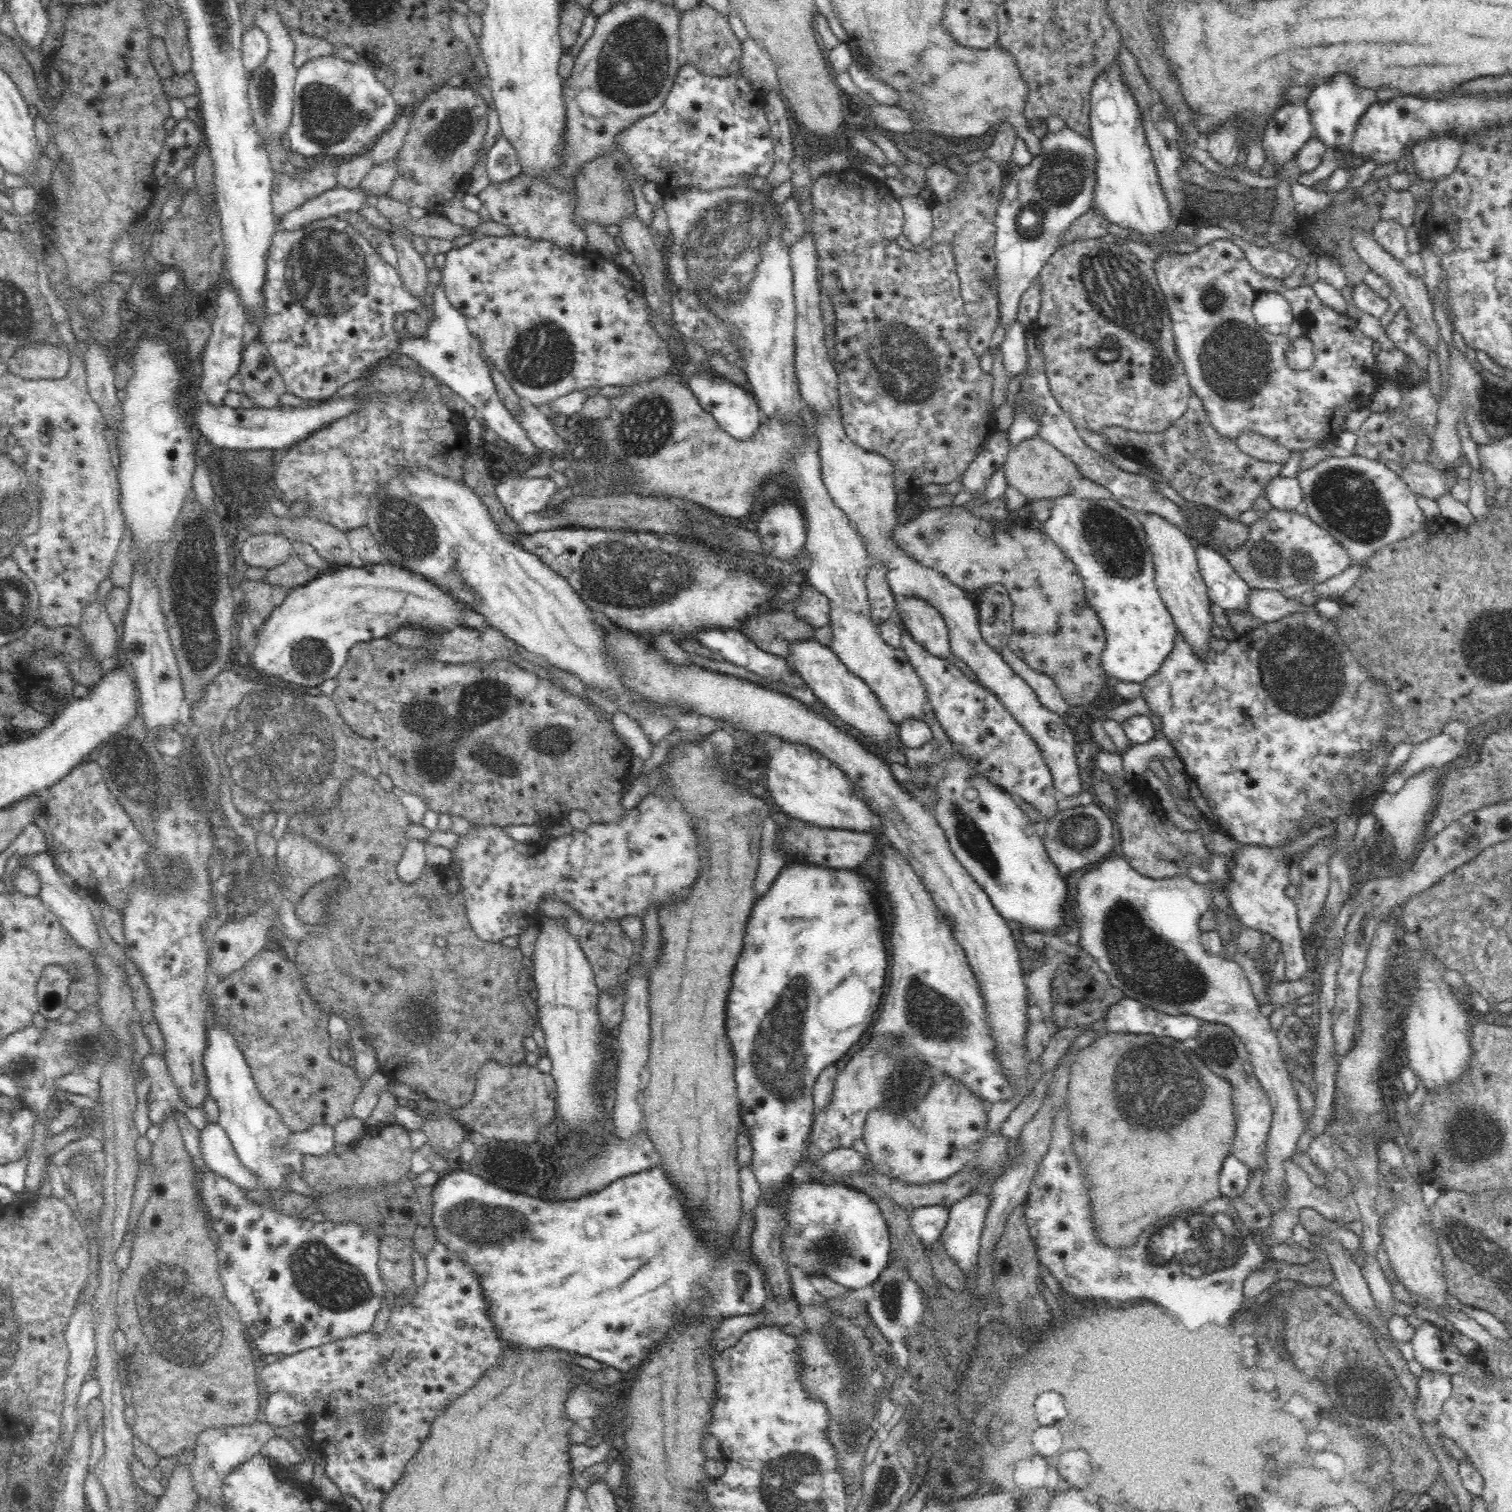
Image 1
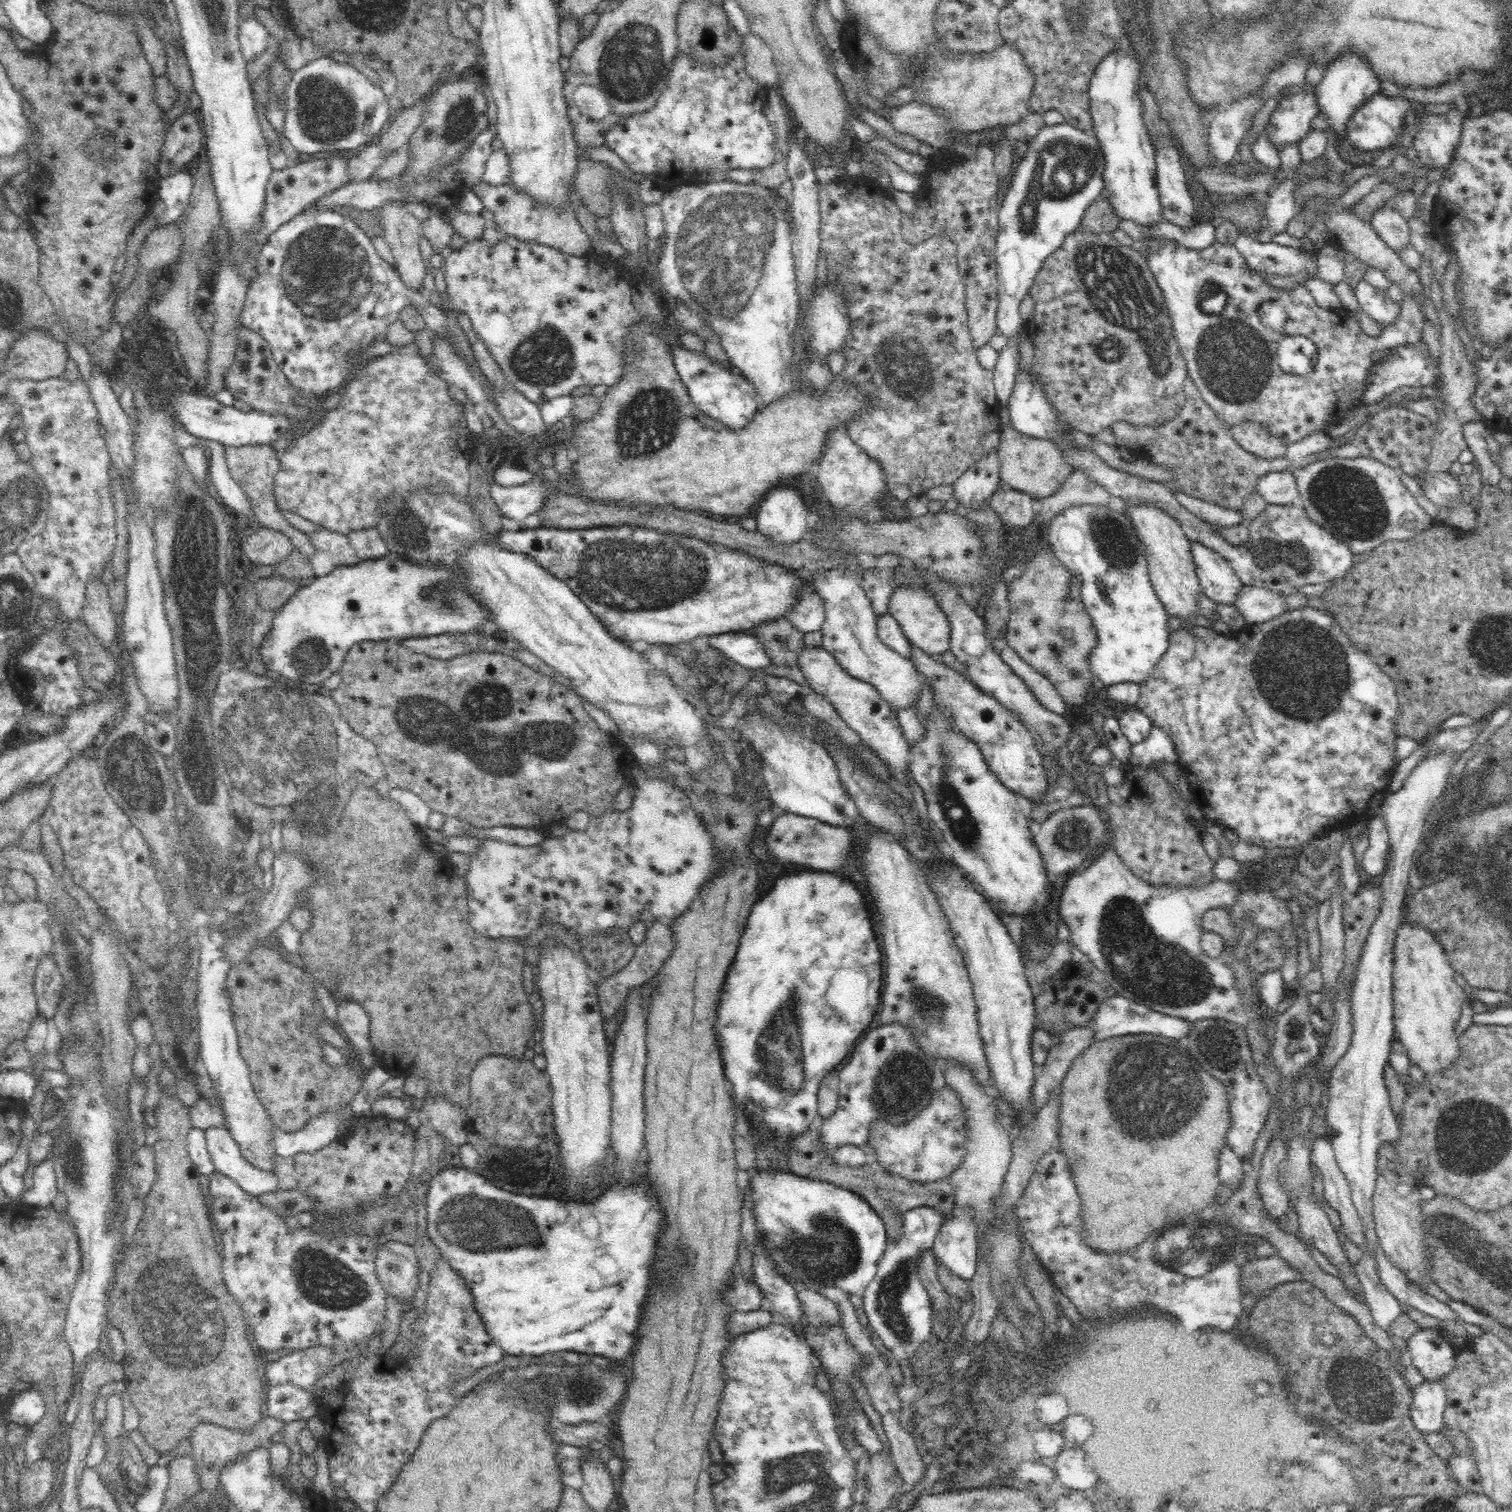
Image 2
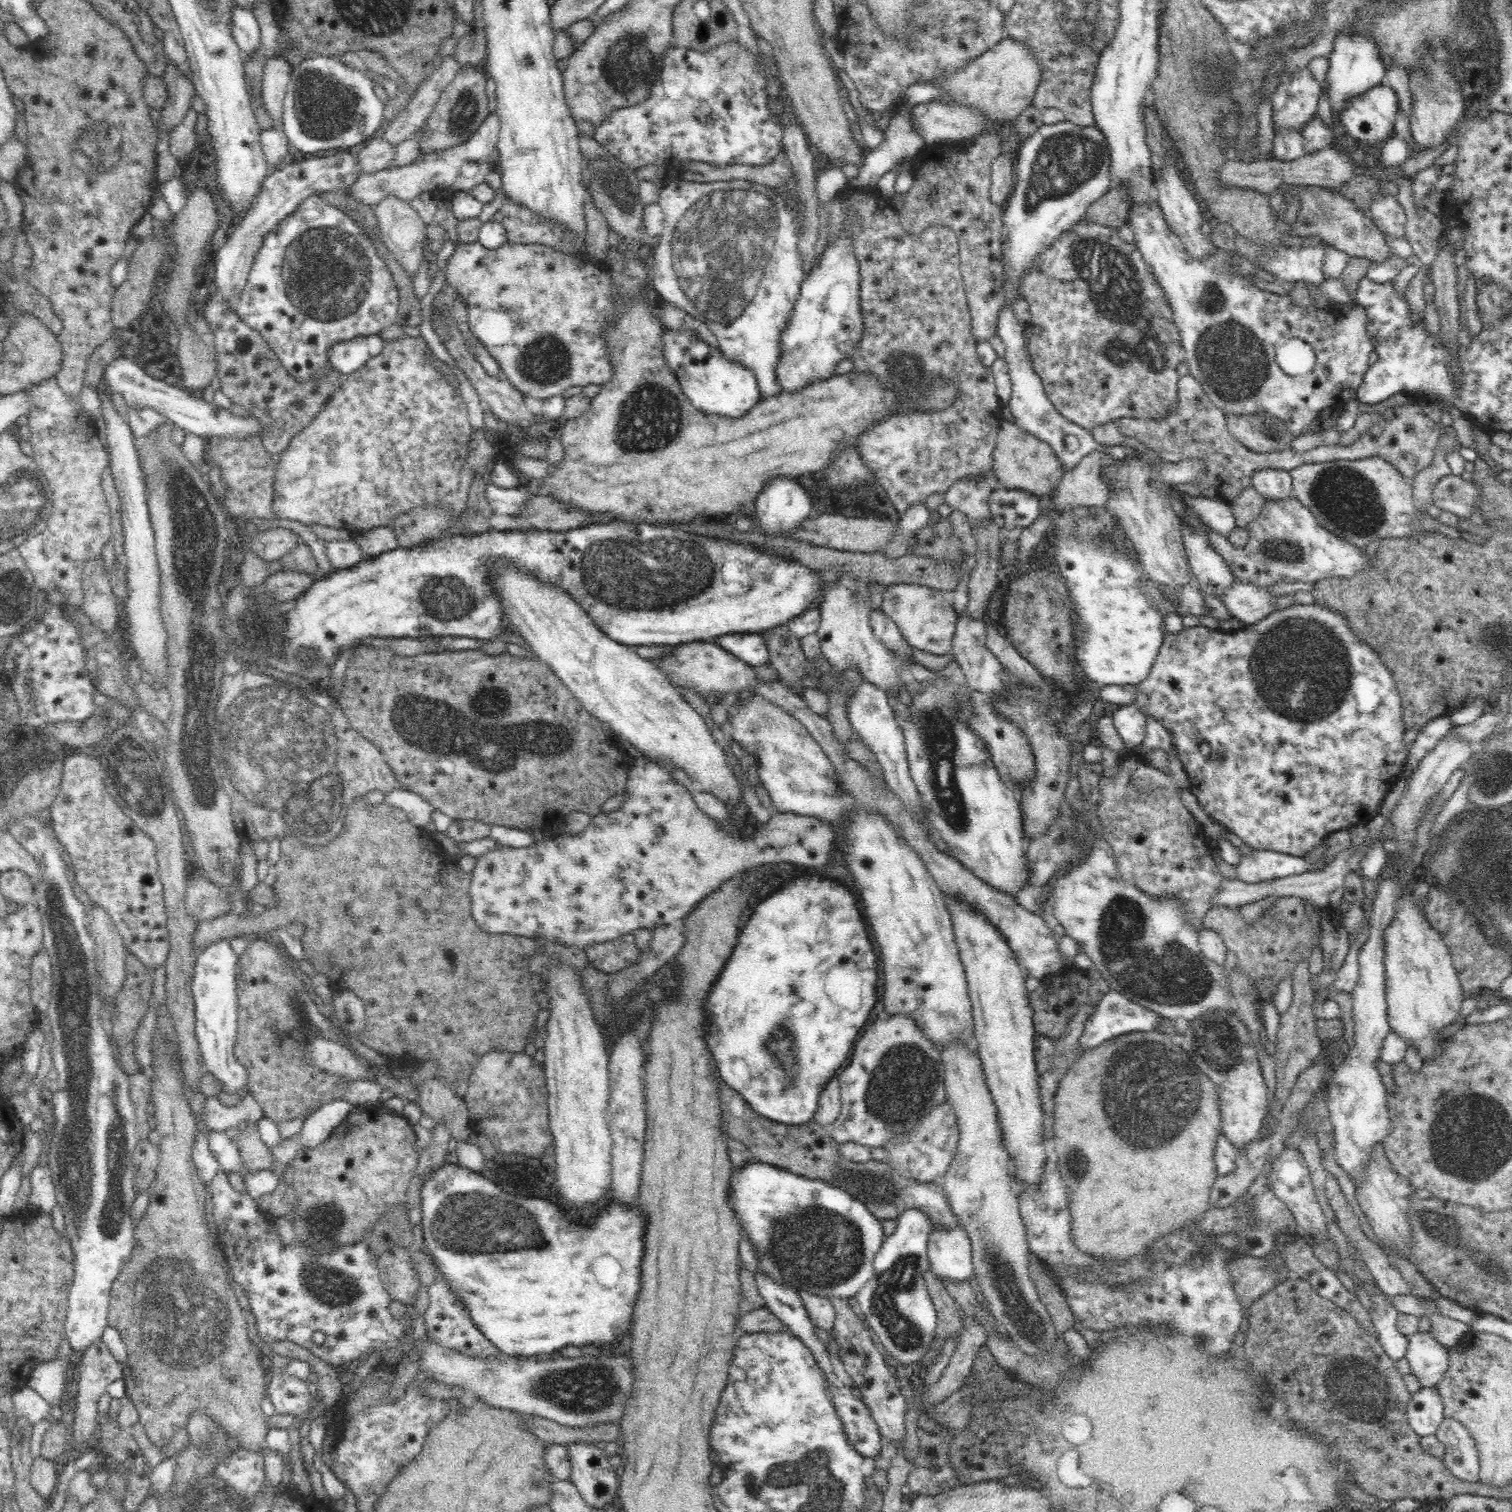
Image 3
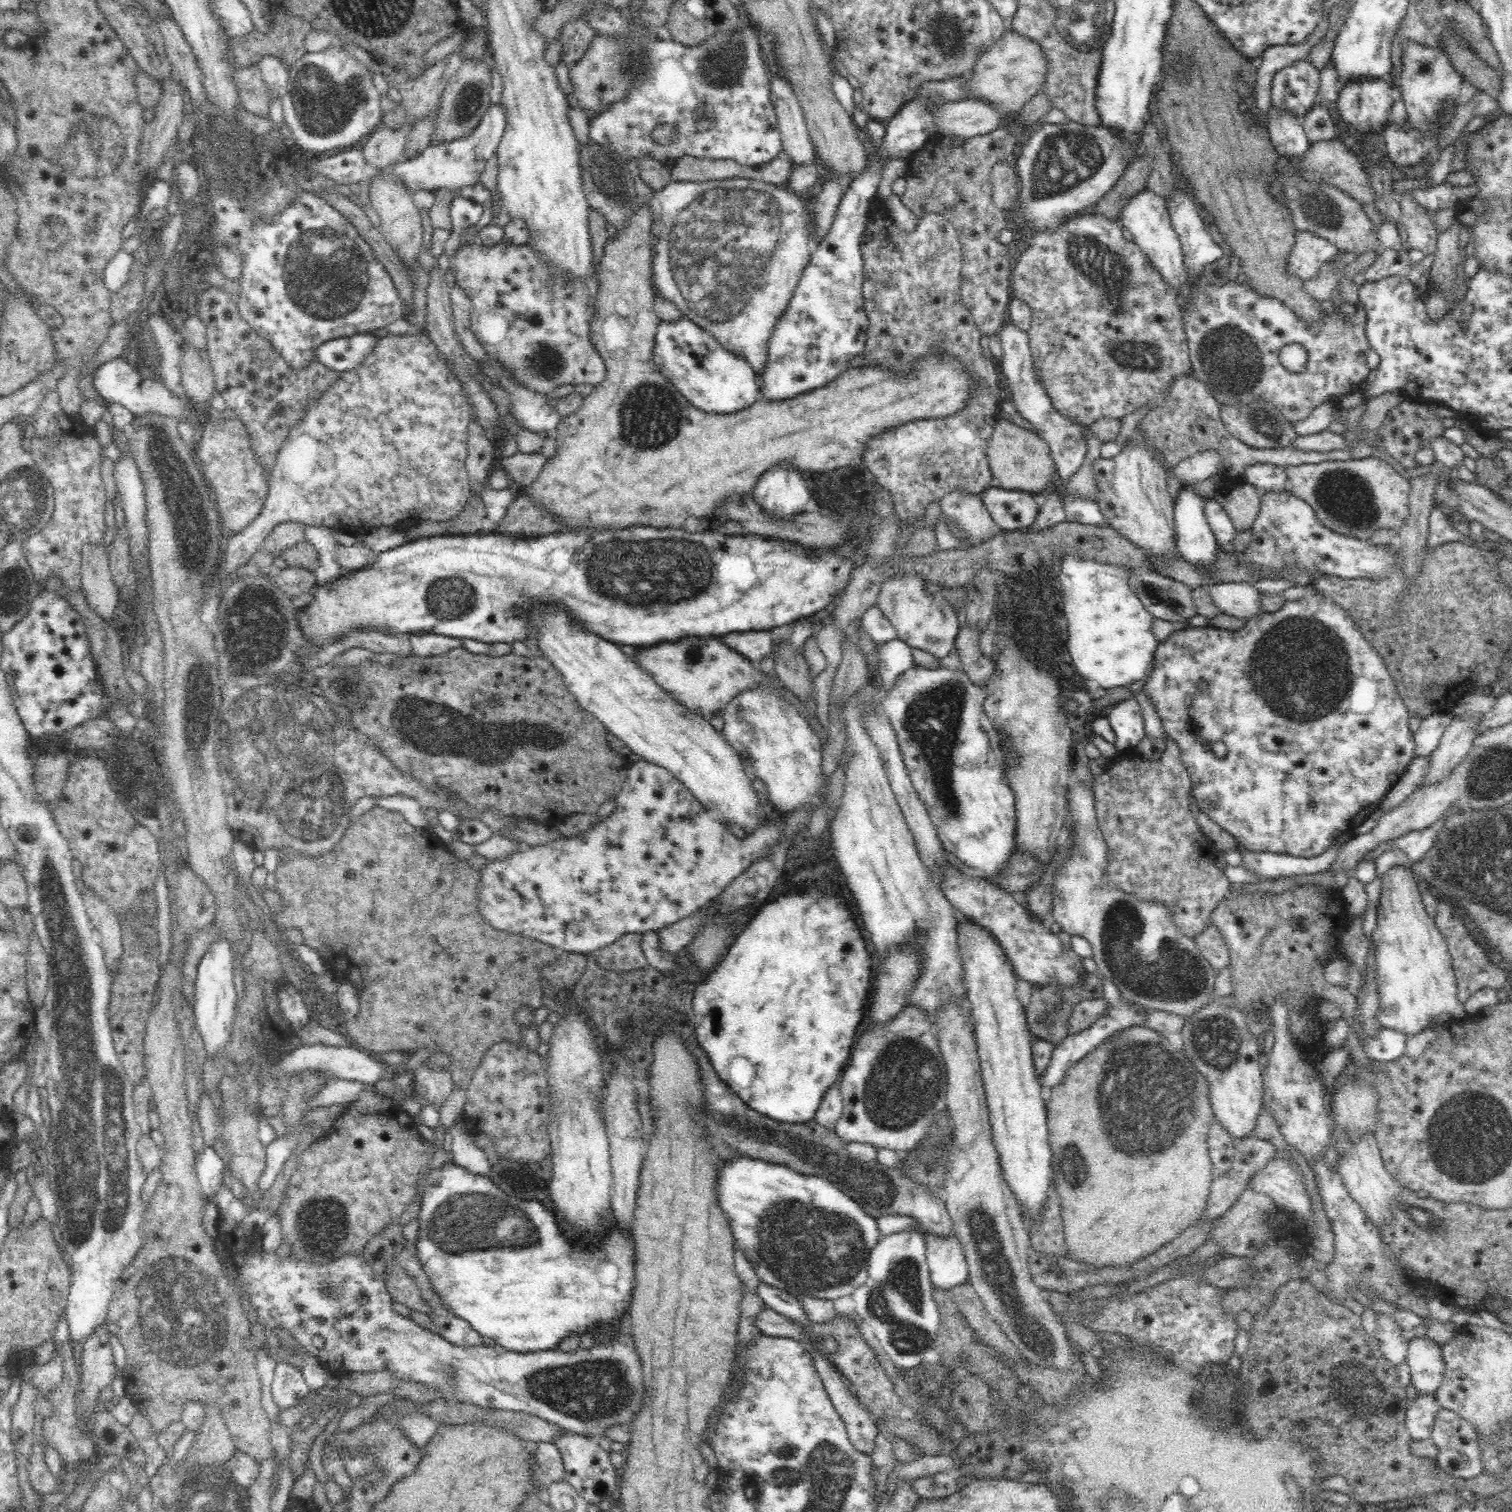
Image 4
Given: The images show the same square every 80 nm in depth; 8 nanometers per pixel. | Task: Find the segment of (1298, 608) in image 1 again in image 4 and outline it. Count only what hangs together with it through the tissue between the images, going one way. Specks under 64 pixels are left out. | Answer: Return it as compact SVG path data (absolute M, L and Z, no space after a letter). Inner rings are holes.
M1246 582L1216 583L1209 586L1208 594L1214 606L1230 616L1248 620L1262 612L1260 609L1262 592Z

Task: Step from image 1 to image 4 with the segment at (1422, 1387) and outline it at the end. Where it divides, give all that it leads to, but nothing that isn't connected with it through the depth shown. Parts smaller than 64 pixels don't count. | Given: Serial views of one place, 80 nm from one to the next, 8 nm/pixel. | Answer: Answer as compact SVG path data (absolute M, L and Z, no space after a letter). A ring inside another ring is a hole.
M1419 1394L1416 1399L1409 1402L1405 1423L1412 1440L1431 1438L1435 1425L1435 1416L1440 1406L1434 1394Z

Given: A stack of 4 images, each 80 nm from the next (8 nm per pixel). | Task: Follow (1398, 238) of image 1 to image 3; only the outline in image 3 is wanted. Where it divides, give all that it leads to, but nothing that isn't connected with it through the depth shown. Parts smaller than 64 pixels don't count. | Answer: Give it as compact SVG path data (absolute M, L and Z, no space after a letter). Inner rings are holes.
M1376 193L1372 198L1369 215L1384 236L1389 234L1400 238L1405 235L1407 218L1397 197Z

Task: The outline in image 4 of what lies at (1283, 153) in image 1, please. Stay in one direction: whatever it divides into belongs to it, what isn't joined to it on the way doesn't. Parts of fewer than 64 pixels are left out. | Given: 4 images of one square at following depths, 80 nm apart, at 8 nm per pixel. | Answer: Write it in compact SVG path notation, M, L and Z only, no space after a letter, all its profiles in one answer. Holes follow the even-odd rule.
M1308 58L1293 60L1274 75L1271 86L1271 104L1278 111L1286 110L1301 120L1310 107L1318 102L1320 70Z

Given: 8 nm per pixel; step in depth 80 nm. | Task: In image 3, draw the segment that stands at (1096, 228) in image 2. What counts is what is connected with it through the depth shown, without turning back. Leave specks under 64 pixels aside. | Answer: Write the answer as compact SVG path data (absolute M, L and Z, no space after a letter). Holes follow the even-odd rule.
M1124 185L1111 188L1089 206L1084 217L1088 221L1098 221L1102 225L1116 229L1118 226L1127 224L1128 198L1130 198L1130 191Z

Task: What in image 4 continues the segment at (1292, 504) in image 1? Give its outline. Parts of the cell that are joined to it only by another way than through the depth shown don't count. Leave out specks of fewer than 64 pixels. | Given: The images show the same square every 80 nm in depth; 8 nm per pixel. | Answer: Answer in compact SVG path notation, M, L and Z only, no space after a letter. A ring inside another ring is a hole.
M1268 463L1247 466L1244 480L1253 484L1261 497L1268 491L1282 492L1289 489L1285 468Z

